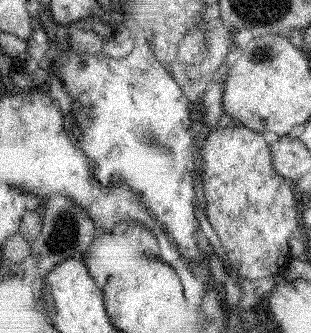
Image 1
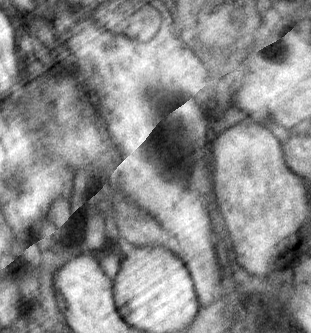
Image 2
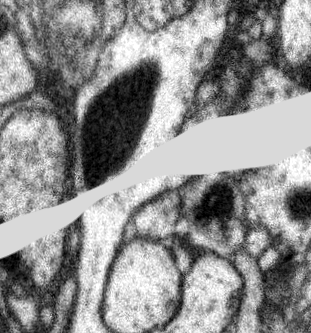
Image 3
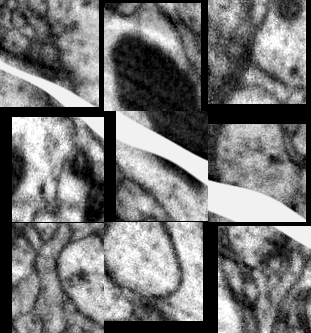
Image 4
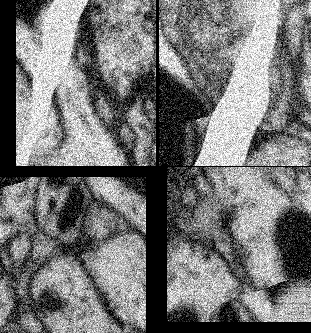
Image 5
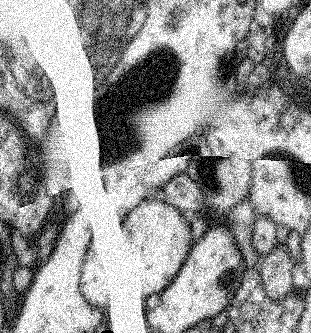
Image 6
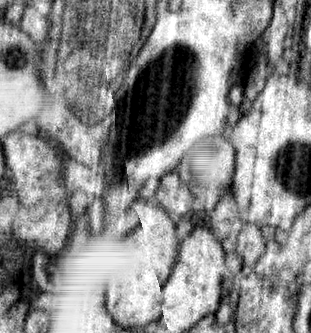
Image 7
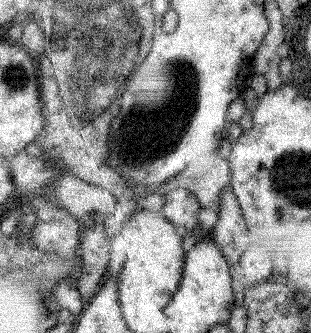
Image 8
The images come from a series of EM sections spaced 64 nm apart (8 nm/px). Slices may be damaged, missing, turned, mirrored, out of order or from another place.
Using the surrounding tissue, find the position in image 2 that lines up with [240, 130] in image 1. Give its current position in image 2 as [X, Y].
[248, 125]

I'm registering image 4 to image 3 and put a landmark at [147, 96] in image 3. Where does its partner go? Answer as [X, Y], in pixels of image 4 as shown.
[131, 83]

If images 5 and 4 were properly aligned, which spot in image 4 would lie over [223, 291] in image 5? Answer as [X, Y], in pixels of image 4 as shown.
[57, 129]

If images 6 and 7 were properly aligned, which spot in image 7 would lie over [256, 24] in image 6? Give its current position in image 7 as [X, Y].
[275, 15]

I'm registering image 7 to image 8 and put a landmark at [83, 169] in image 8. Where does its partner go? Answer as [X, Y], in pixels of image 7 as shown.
[75, 152]

